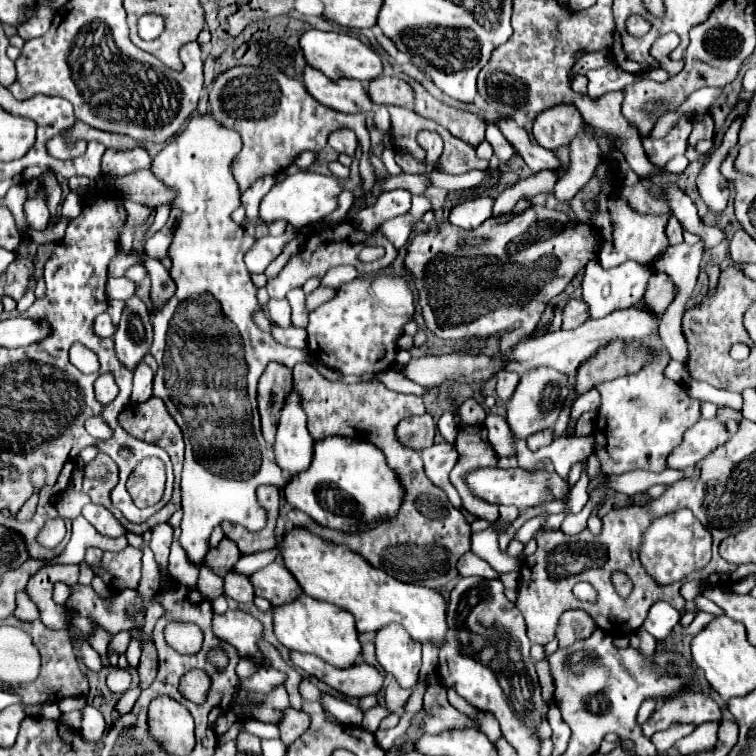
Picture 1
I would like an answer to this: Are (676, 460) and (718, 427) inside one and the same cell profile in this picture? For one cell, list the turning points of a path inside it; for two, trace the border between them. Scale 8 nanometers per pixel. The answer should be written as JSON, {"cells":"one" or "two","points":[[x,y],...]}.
{"cells":"one","points":[[701,452]]}

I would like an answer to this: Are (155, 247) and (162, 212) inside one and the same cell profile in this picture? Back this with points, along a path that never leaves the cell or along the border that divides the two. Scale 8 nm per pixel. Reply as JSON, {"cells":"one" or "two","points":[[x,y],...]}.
{"cells":"two","points":[[146,241],[148,241],[151,237],[154,237],[154,234],[156,234],[156,232],[159,232],[166,225],[171,209]]}

